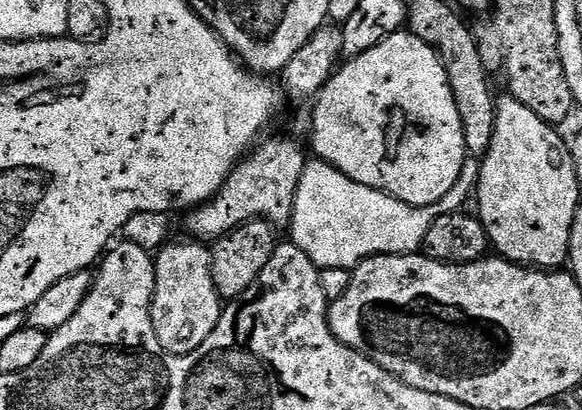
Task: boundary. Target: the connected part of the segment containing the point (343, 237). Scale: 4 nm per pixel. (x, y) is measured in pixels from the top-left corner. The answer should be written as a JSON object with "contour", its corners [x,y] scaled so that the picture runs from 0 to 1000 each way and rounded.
{"contour":[[[536,388],[524,400],[512,446],[498,541],[498,588],[526,612],[550,656],[588,651],[607,659],[631,627],[646,627],[651,617],[713,617],[727,600],[739,544],[759,534],[759,524],[792,517],[820,449],[820,424],[799,420],[753,495],[711,505],[677,485],[668,471],[608,446],[608,437],[588,427],[588,417],[570,402]]]}

